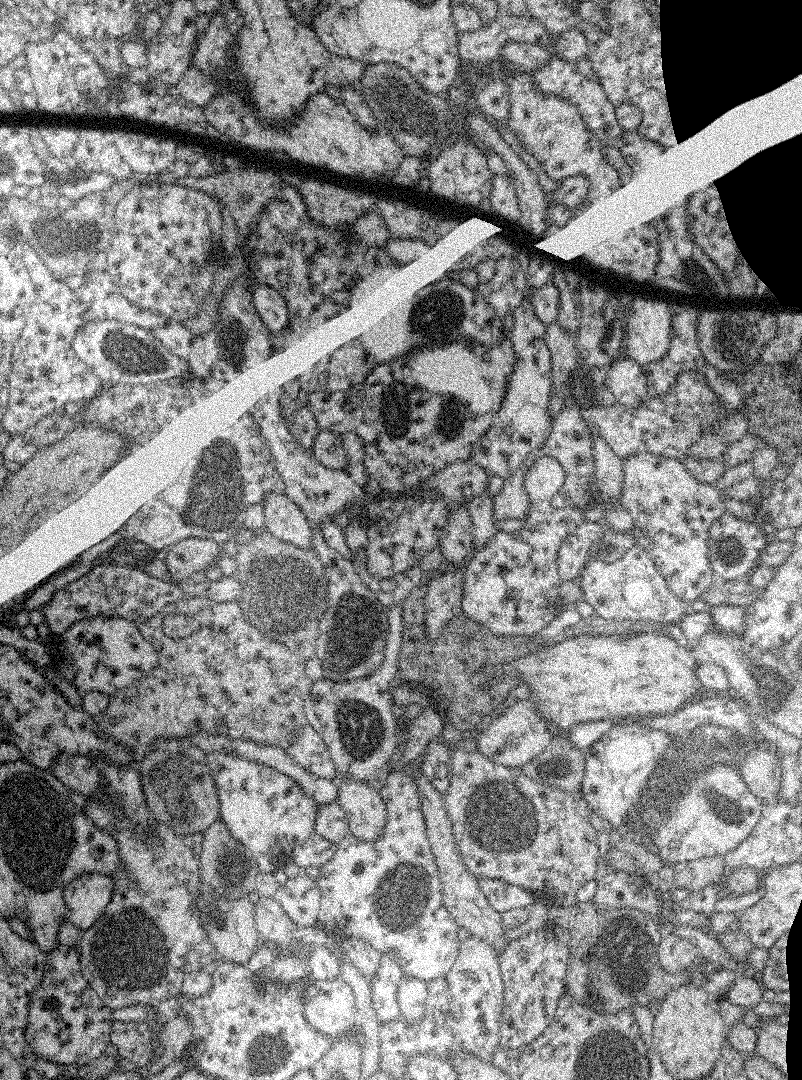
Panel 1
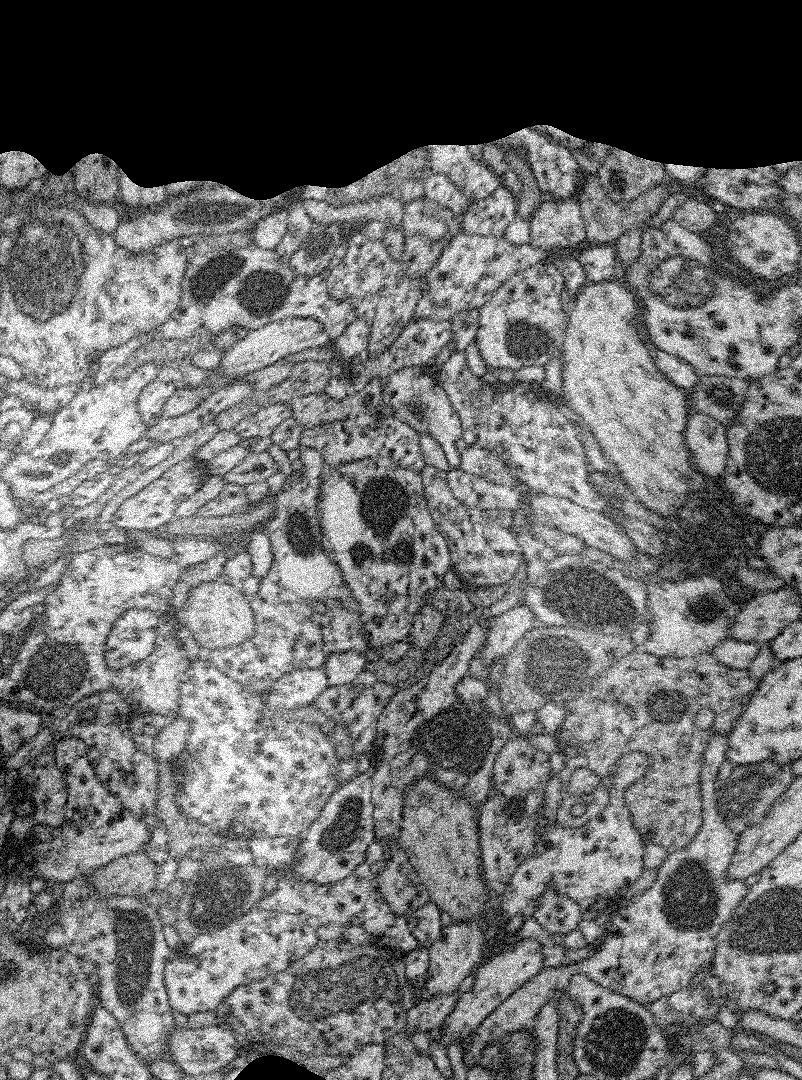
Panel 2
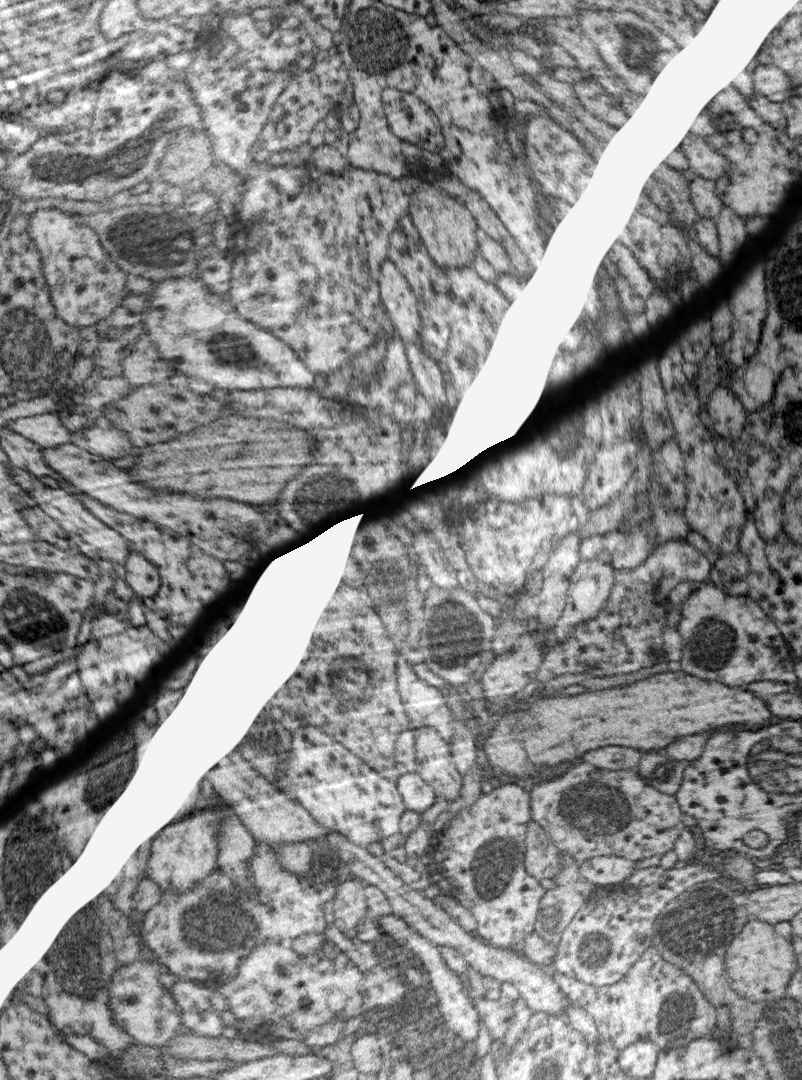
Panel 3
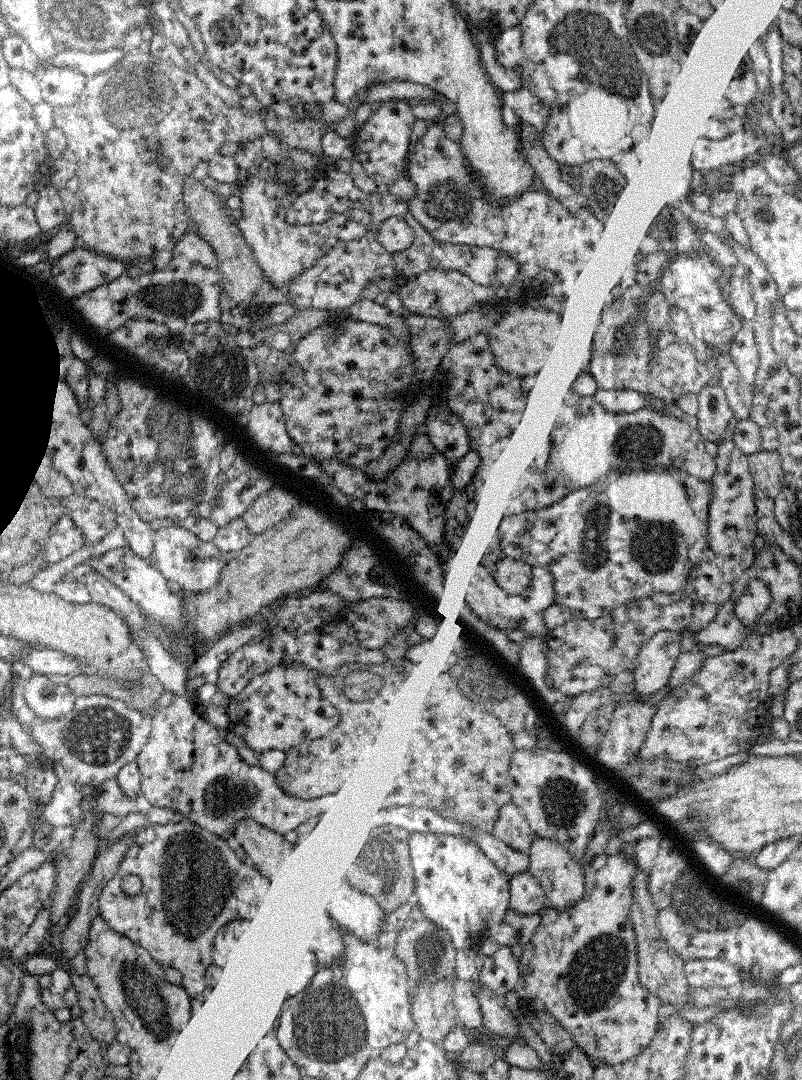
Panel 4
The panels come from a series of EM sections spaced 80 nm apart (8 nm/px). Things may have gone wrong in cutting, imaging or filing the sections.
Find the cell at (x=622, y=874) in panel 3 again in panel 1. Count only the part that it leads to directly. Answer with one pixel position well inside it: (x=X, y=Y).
(x=504, y=896)

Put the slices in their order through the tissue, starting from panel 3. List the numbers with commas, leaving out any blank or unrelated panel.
3, 2, 4, 1

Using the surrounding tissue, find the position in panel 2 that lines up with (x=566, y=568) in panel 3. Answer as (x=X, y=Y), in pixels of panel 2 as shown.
(x=475, y=487)

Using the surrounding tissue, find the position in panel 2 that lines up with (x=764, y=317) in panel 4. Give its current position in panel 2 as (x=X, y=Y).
(x=171, y=438)

